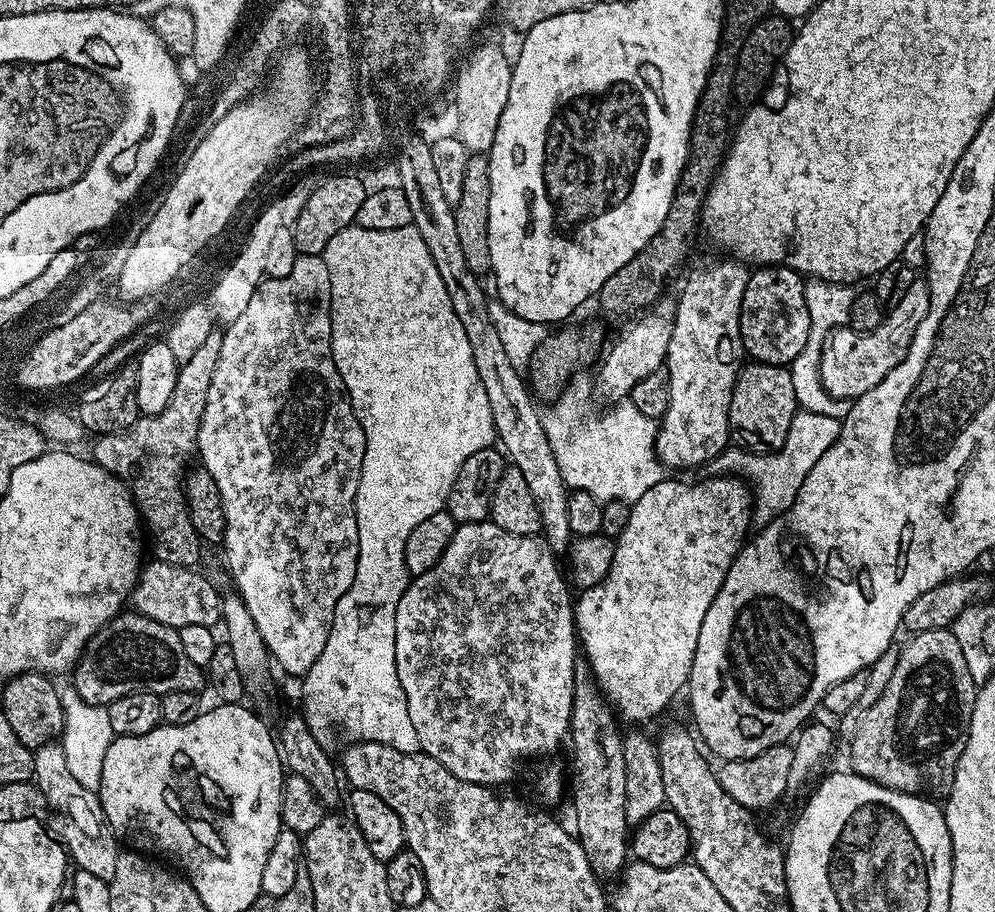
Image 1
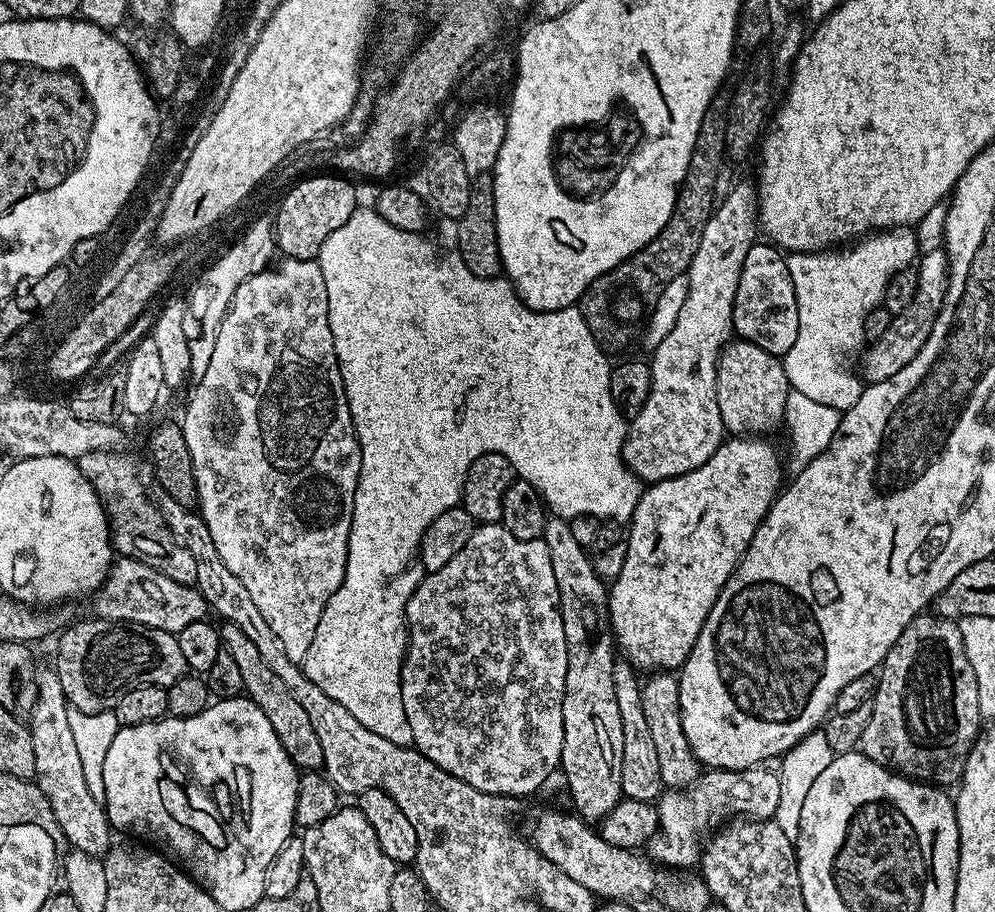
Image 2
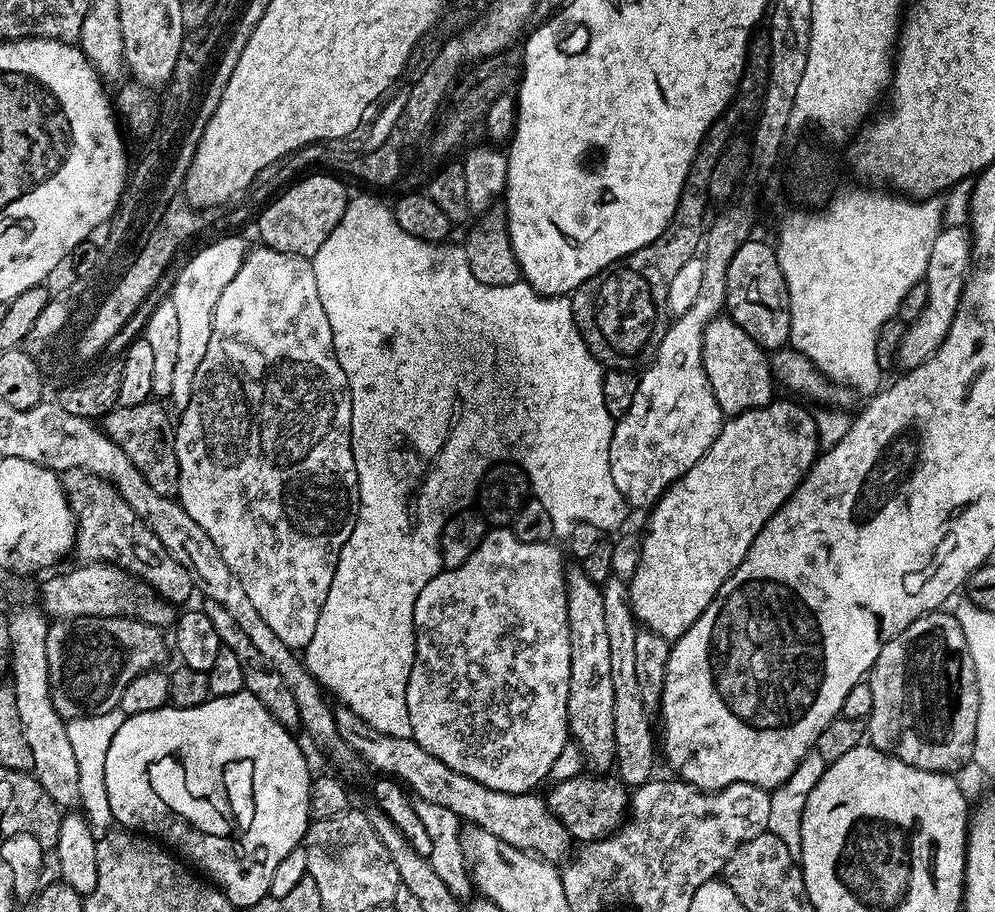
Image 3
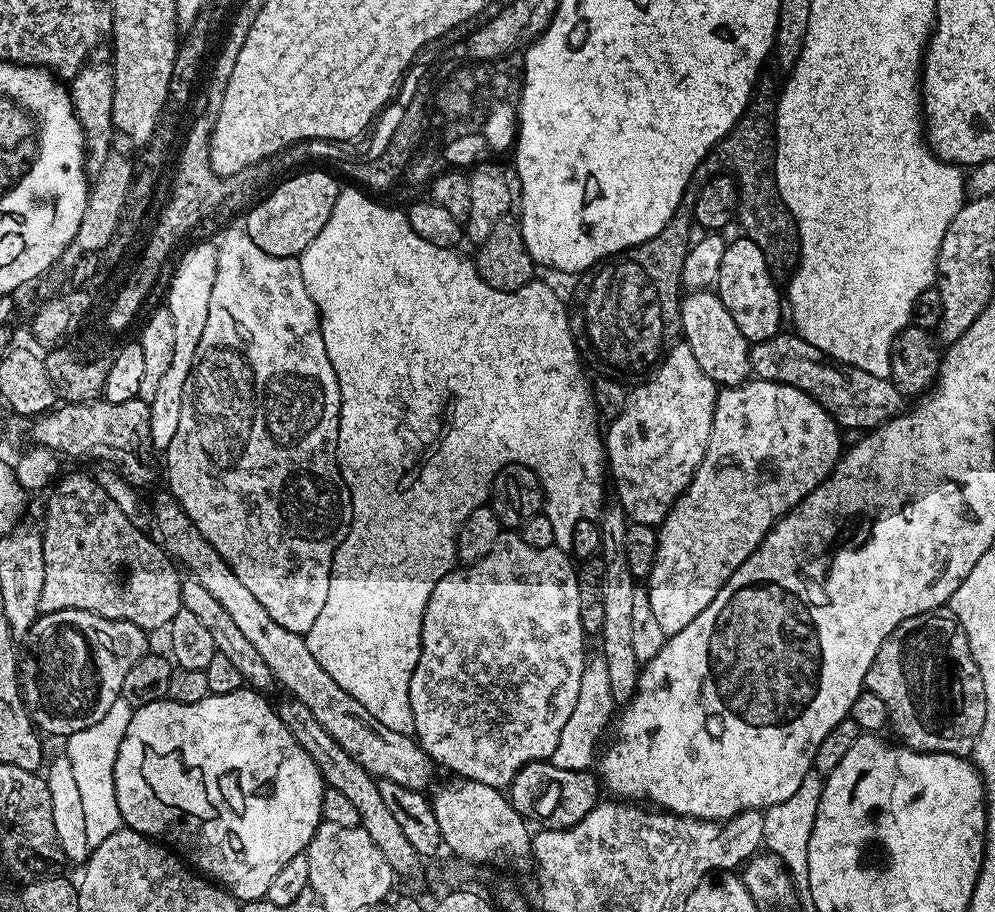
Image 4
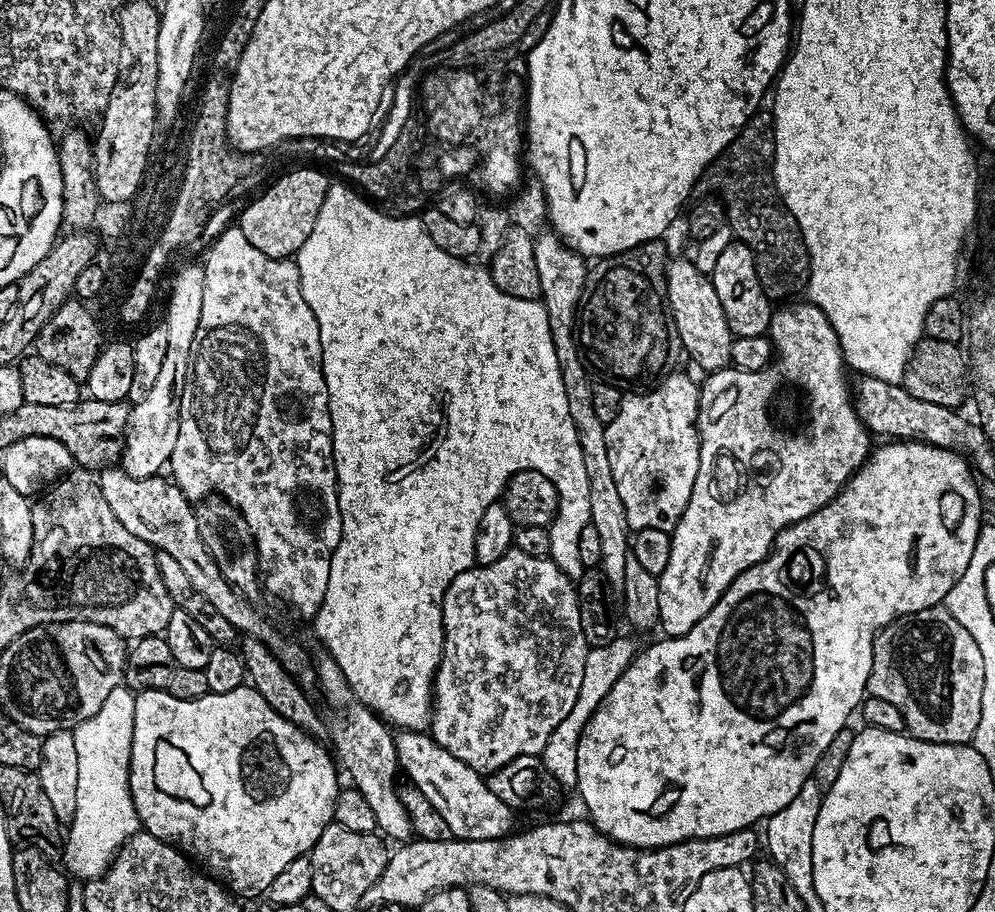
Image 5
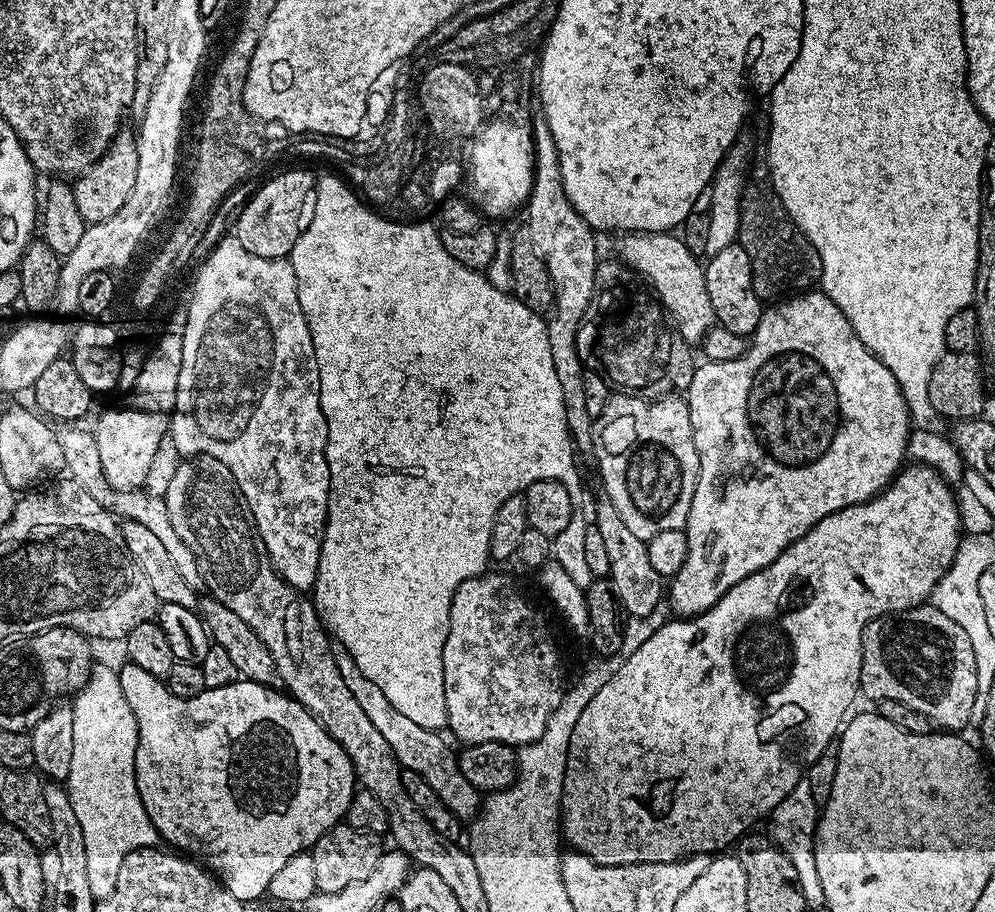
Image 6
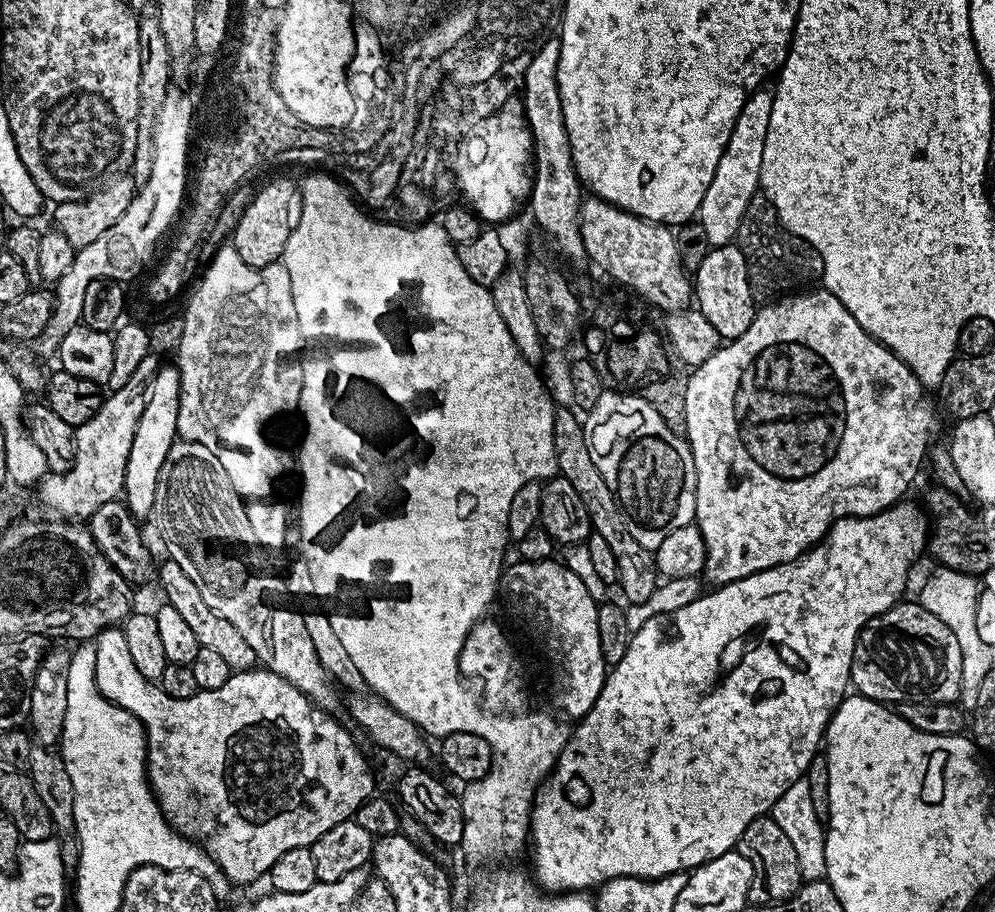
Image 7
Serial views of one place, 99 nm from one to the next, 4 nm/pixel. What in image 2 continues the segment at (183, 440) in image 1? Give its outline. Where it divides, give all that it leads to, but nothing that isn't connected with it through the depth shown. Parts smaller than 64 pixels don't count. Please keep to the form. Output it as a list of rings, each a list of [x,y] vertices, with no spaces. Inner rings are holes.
[[[90,450],[82,454],[78,461],[82,474],[94,486],[98,498],[102,502],[105,512],[108,514],[110,521],[110,531],[112,533],[113,549],[121,557],[136,559],[138,563],[144,563],[146,566],[153,567],[154,570],[160,571],[167,578],[172,578],[174,582],[195,585],[198,578],[198,562],[194,562],[194,554],[190,550],[181,548],[171,530],[166,526],[164,516],[160,512],[160,505],[155,499],[148,497],[148,492],[144,489],[144,484],[140,481],[140,472],[136,469],[136,464],[128,456],[120,456],[119,451],[113,450]]]

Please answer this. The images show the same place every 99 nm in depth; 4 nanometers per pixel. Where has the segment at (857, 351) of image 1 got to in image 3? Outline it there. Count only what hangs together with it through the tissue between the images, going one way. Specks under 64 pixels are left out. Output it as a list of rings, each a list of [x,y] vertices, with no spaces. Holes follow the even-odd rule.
[[[941,227],[938,238],[934,238],[934,247],[930,249],[930,262],[926,266],[923,283],[928,285],[926,310],[918,314],[904,330],[904,337],[900,343],[898,364],[901,369],[917,368],[936,354],[938,346],[946,338],[950,324],[960,305],[964,293],[964,284],[968,281],[972,271],[972,237],[969,229]]]

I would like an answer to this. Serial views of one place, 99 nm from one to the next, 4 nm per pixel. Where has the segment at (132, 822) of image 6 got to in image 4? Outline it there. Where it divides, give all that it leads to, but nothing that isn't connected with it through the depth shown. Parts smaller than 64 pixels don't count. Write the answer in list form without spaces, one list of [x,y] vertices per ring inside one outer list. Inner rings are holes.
[[[118,699],[110,710],[94,726],[86,726],[86,730],[78,730],[67,737],[66,754],[70,758],[70,767],[74,769],[74,779],[82,797],[82,806],[86,817],[86,842],[95,846],[106,842],[110,834],[114,834],[122,821],[118,810],[118,798],[114,790],[114,762],[118,756],[118,746],[126,734],[126,726],[130,726],[130,709],[125,700]]]

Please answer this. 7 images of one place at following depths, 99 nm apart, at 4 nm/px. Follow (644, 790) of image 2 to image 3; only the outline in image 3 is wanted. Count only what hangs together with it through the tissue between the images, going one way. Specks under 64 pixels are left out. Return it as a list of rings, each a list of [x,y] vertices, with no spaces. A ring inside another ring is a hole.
[[[611,575],[601,587],[603,617],[606,618],[607,639],[610,641],[611,685],[614,686],[614,742],[616,754],[614,768],[625,785],[639,786],[653,779],[658,760],[658,744],[652,741],[652,728],[648,725],[650,710],[642,702],[642,693],[636,677],[636,640],[638,621],[628,601],[628,586]]]

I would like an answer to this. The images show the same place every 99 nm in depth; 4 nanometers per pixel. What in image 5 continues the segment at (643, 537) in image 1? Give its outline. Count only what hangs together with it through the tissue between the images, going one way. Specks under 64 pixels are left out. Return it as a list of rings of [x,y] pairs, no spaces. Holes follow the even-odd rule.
[[[788,302],[777,307],[772,313],[772,321],[766,333],[772,341],[774,356],[771,364],[760,370],[742,370],[741,368],[719,368],[716,372],[707,373],[700,384],[700,405],[698,406],[698,418],[696,429],[700,431],[700,465],[698,466],[698,478],[694,482],[694,490],[690,494],[690,502],[686,502],[686,510],[682,510],[682,518],[678,518],[678,526],[672,531],[670,540],[670,556],[667,559],[666,568],[658,577],[658,614],[660,615],[659,631],[665,637],[681,636],[690,630],[722,598],[722,594],[750,566],[762,562],[768,557],[776,536],[786,530],[794,522],[814,514],[822,506],[826,506],[840,492],[840,487],[852,477],[857,468],[864,465],[870,455],[868,440],[870,433],[858,418],[853,393],[850,391],[850,380],[844,377],[846,373],[846,357],[840,348],[838,334],[834,334],[834,326],[822,314],[818,306],[811,302]]]

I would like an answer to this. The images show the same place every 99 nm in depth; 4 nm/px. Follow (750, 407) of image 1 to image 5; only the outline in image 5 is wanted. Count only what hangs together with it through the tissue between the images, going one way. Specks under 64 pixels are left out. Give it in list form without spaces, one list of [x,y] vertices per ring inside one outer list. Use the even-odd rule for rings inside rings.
[[[672,258],[664,270],[664,277],[668,291],[668,311],[672,313],[672,321],[678,330],[681,349],[687,355],[689,352],[693,362],[704,368],[705,373],[729,367],[730,346],[734,337],[726,322],[726,314],[722,314],[722,302],[718,302],[718,293],[712,285],[711,275],[698,270],[691,259]]]

